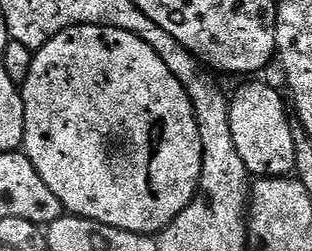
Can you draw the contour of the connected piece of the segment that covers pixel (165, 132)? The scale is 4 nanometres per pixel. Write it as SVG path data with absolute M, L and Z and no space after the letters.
M75 25L54 35L40 49L35 50L30 67L30 75L22 86L24 99L24 156L34 163L34 171L42 175L42 183L54 191L54 195L64 205L71 216L85 217L87 221L97 221L127 233L156 235L165 229L184 208L196 197L202 175L202 135L198 133L196 112L178 79L158 59L158 55L142 39L121 29L105 25Z

